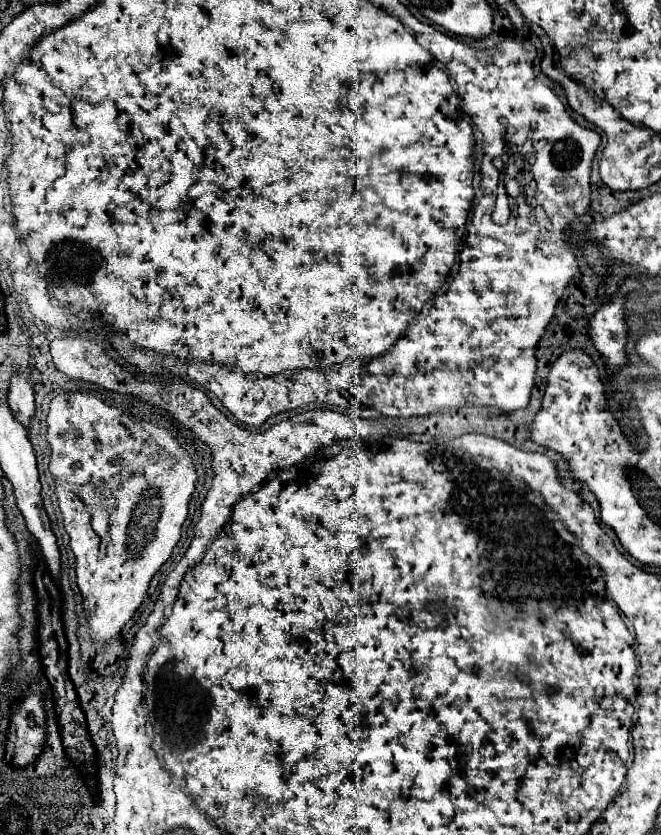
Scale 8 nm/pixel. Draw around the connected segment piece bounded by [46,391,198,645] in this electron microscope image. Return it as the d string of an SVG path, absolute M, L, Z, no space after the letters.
M90 393L56 395L50 403L46 423L52 449L50 473L56 477L58 487L62 487L60 483L72 487L92 485L98 493L108 489L108 497L114 501L114 507L106 507L110 541L104 553L100 551L100 537L90 525L90 513L84 509L84 503L72 491L64 493L64 489L60 491L62 497L58 497L64 529L70 535L70 549L76 557L76 585L82 593L90 637L106 645L120 637L122 627L142 605L150 579L168 561L180 541L188 503L198 481L196 465L170 429L136 419Z

